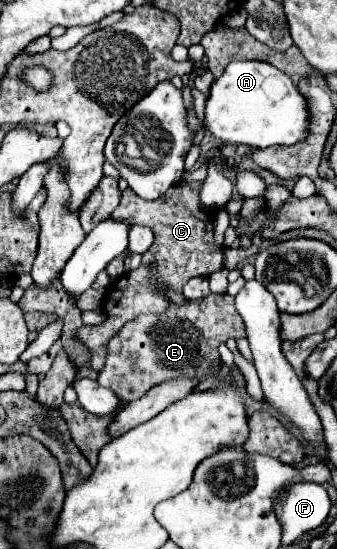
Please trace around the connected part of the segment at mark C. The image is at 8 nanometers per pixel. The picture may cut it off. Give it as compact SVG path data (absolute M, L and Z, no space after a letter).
M200 182L178 184L152 202L140 200L140 196L136 196L130 188L122 192L122 202L114 210L112 218L128 222L130 225L150 226L154 230L154 244L142 256L142 264L136 270L128 272L126 276L120 276L108 288L104 296L104 310L108 314L108 320L100 326L82 326L74 334L74 338L84 342L84 346L90 350L88 366L94 368L96 372L104 368L106 344L120 330L120 326L124 326L138 314L160 314L166 310L168 300L160 294L162 286L172 286L174 290L180 292L190 278L210 276L212 272L224 268L222 246L216 244L212 234L212 214L202 210L198 190Z

